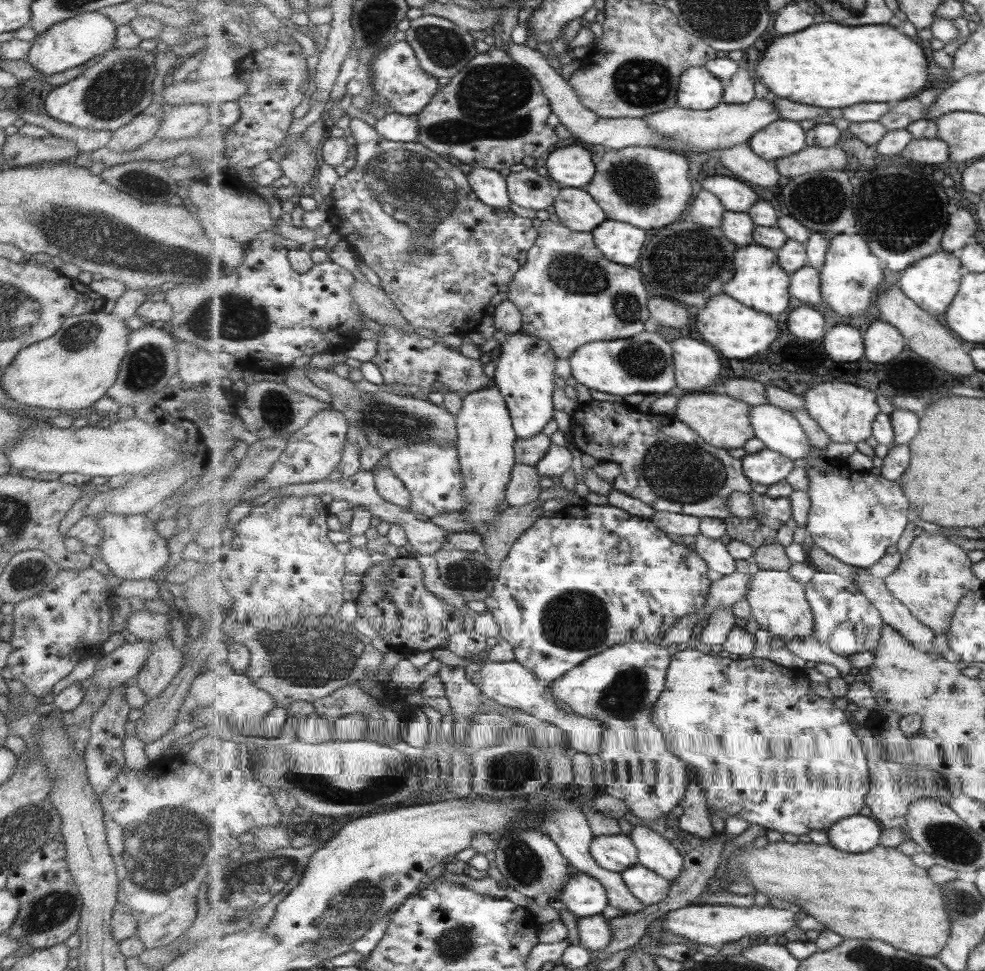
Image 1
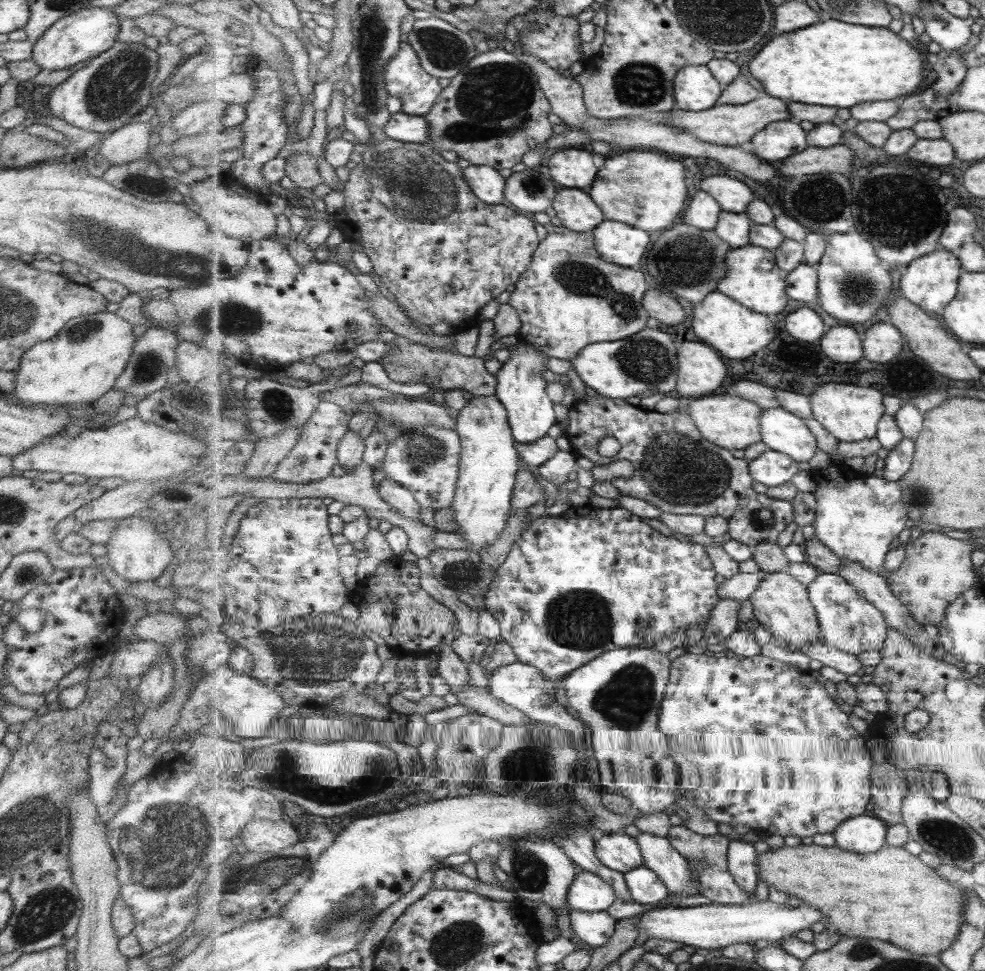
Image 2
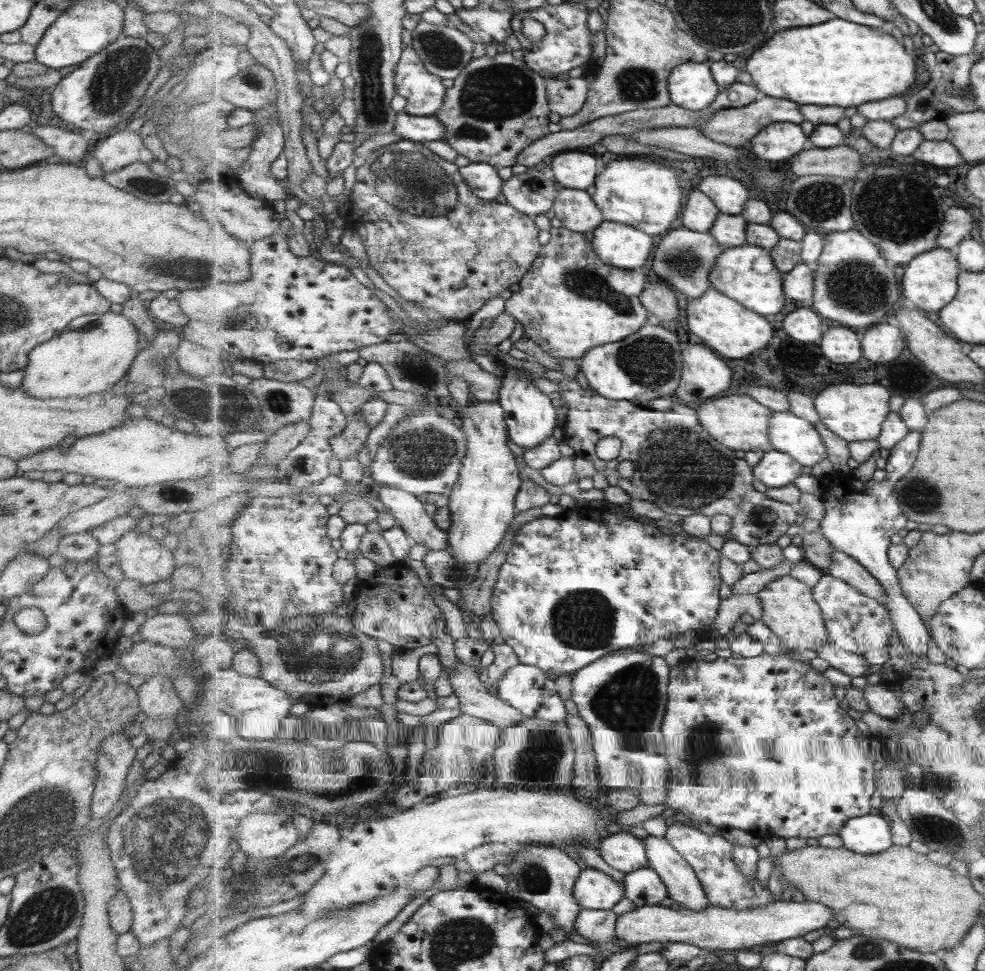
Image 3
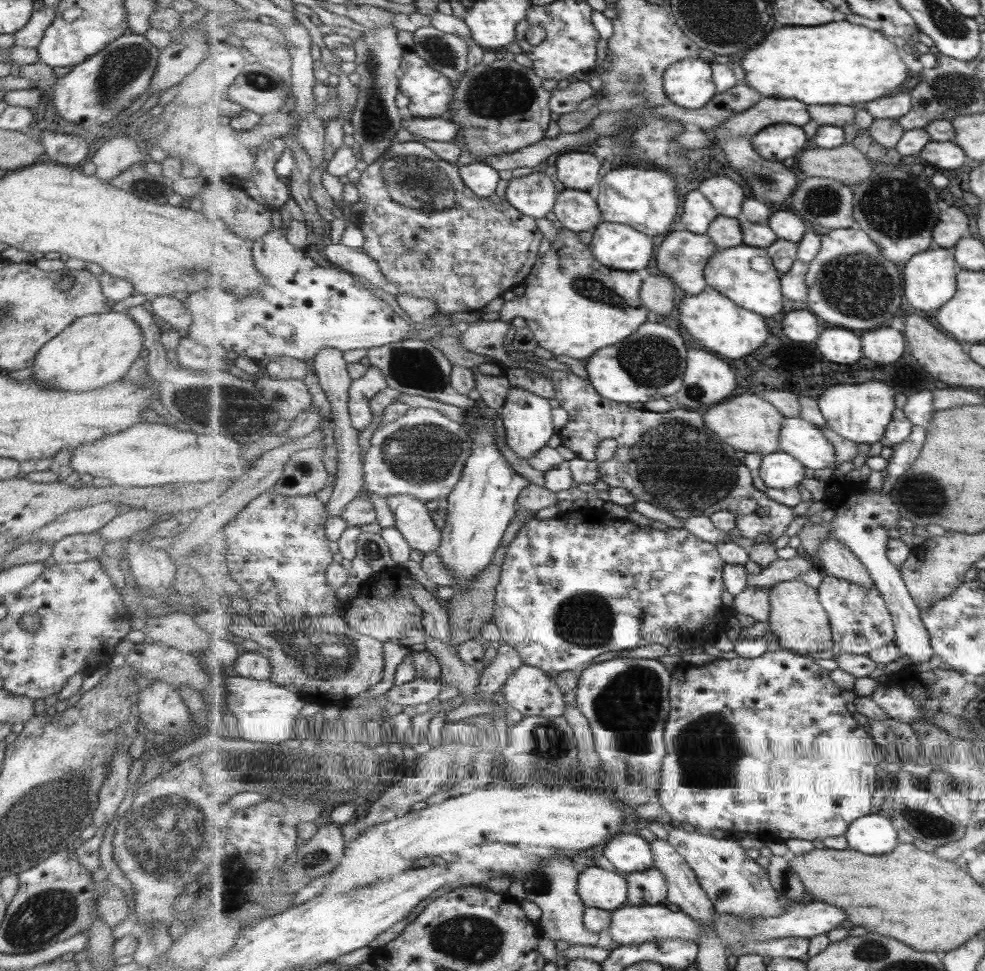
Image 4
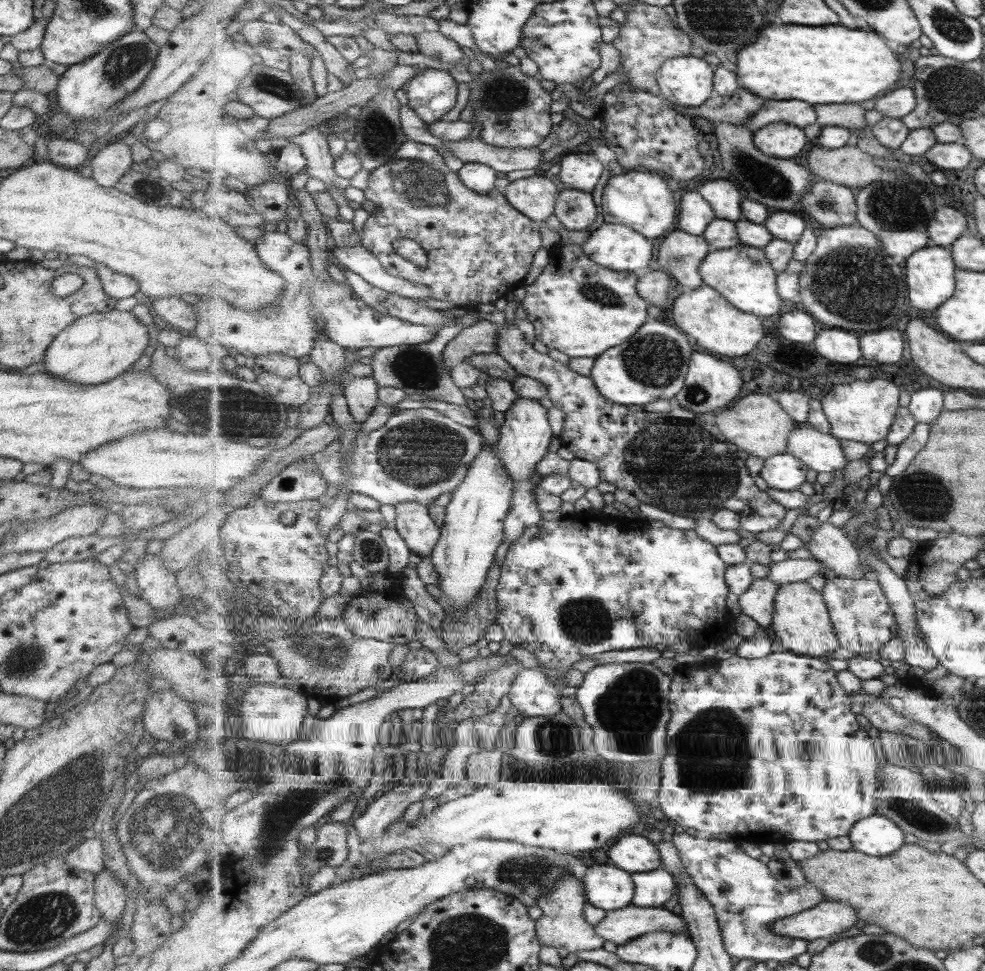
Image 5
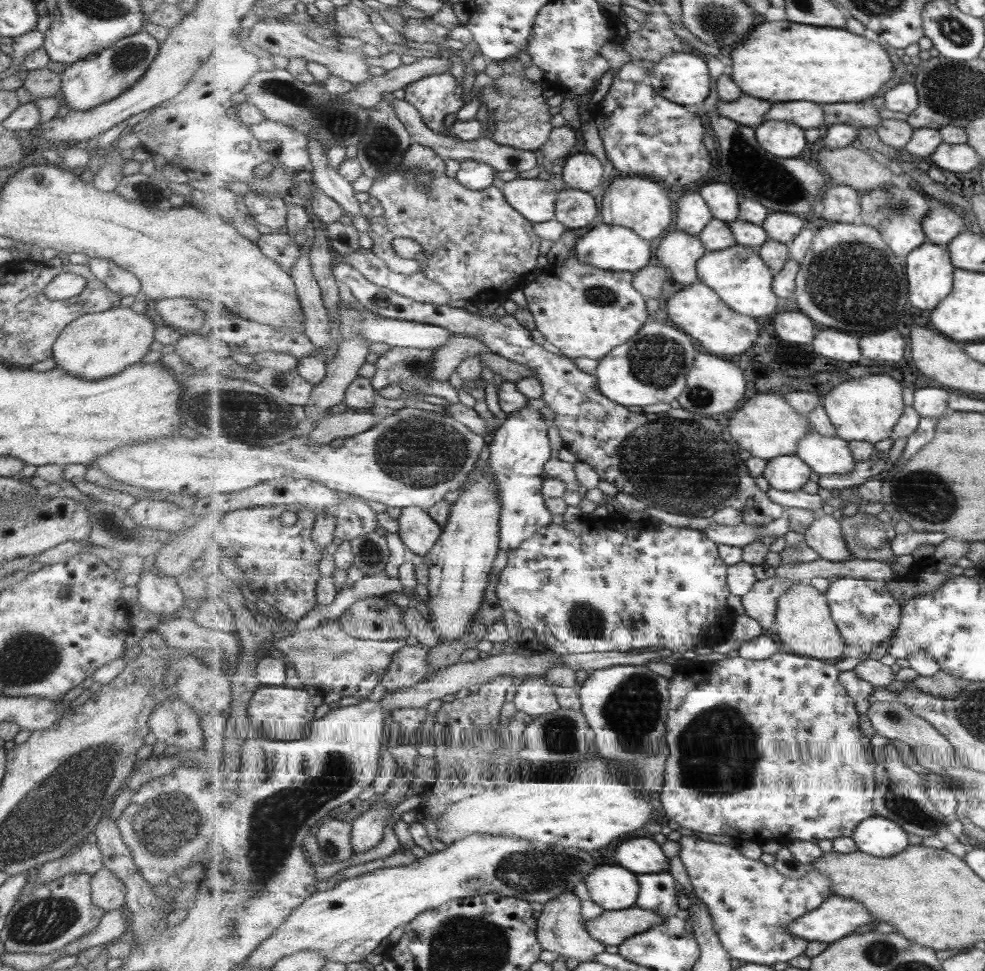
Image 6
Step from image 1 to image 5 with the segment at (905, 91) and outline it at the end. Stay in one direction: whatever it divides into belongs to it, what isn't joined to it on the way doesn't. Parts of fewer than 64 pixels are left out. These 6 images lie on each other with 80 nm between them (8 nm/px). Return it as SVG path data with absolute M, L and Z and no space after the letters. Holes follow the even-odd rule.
M782 22L781 24L783 26L766 26L765 30L763 30L763 36L759 38L759 42L749 46L743 52L738 52L737 56L736 64L739 80L743 82L743 86L747 86L751 92L763 96L765 100L803 100L803 102L809 102L809 104L859 104L860 102L865 102L865 100L876 100L878 97L883 97L897 89L895 84L899 82L901 72L903 72L901 60L899 60L902 57L897 53L895 54L887 46L887 40L875 30L871 28L869 30L847 28L842 23L827 26L785 24Z

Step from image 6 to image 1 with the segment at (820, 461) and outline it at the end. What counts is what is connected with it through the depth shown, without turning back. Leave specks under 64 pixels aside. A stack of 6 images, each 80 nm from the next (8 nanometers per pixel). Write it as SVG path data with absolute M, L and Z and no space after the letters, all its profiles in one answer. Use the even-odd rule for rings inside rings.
M762 404L750 408L751 424L755 431L755 437L760 438L766 444L768 449L779 452L791 460L804 458L813 448L809 437L804 431L804 426L793 416L791 411L773 406L772 404Z

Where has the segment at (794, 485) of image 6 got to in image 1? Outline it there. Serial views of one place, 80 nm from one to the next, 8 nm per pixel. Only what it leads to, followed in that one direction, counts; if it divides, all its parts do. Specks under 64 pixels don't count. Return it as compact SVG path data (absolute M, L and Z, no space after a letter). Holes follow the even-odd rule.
M767 447L755 454L746 453L741 459L746 475L753 482L767 487L785 480L795 468L793 460Z

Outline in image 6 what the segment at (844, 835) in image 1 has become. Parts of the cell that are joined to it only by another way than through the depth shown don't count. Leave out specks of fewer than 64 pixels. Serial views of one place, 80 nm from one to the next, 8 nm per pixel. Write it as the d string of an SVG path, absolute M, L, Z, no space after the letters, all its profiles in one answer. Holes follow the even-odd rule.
M875 815L865 819L852 836L858 850L871 856L888 859L909 847L909 832L894 820Z

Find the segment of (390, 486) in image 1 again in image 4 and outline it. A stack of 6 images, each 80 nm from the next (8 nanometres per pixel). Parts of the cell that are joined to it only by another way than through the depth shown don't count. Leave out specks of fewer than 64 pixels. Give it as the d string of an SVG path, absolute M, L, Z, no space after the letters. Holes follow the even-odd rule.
M389 495L386 502L394 515L395 526L413 549L425 554L440 550L442 530L439 530L433 512L427 510L425 502L411 495Z

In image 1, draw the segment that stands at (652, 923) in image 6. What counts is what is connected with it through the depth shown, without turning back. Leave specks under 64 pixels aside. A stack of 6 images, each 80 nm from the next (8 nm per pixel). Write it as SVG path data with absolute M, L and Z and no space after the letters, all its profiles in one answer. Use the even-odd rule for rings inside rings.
M693 904L671 911L663 916L662 931L687 938L693 943L706 944L719 948L723 944L739 942L745 937L754 940L758 936L780 936L791 930L797 924L797 918L801 914L793 914L789 910L777 910L771 908L771 904L764 907L737 907L732 905L698 905Z

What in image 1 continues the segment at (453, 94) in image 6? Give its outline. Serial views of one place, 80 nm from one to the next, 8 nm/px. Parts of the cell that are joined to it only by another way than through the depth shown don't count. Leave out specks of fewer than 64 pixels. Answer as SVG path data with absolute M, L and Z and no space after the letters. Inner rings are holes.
M406 40L389 43L378 57L372 60L370 70L374 90L388 100L395 113L405 116L418 115L441 88L437 83L437 77L420 65L414 48Z

